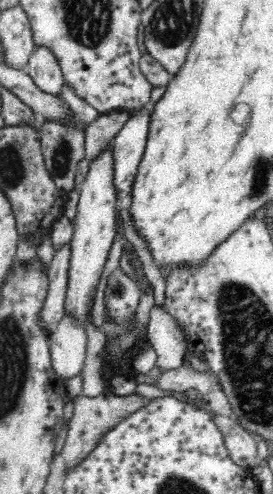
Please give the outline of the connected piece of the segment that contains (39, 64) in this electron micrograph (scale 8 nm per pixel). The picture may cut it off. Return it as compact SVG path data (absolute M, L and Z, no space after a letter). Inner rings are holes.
M45 45L36 46L24 70L36 86L47 93L59 95L61 87L65 84L63 70L57 56Z

